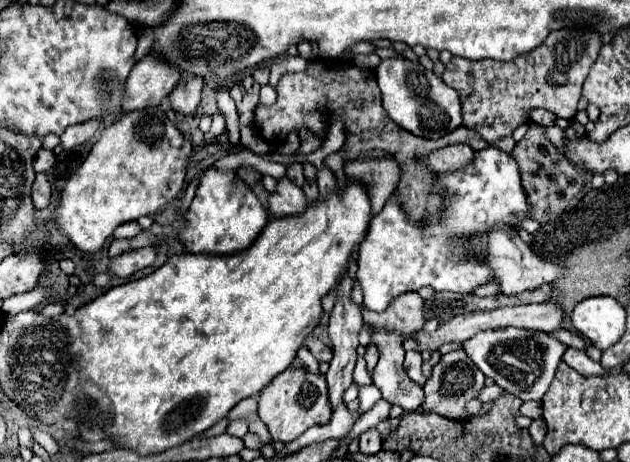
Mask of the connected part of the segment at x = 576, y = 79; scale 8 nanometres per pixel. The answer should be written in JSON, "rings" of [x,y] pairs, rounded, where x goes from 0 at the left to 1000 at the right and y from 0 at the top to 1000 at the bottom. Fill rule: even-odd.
{"rings":[[[897,58],[871,71],[871,80],[856,97],[852,106],[830,115],[827,123],[817,123],[814,132],[744,132],[732,123],[719,123],[706,141],[703,175],[719,188],[729,201],[732,227],[735,227],[735,271],[744,279],[754,279],[763,288],[763,297],[773,310],[786,310],[789,301],[798,301],[817,284],[827,266],[837,266],[837,240],[859,232],[875,240],[884,253],[906,258],[916,245],[916,223],[922,214],[922,184],[929,167],[935,162],[938,141],[944,136],[951,106],[957,89],[954,76],[941,63],[919,63],[919,58]]]}

